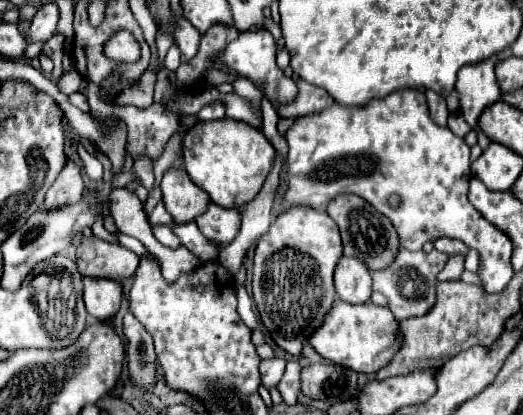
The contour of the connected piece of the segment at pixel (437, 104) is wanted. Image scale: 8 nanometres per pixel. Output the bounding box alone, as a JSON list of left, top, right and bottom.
[426,90,448,126]

